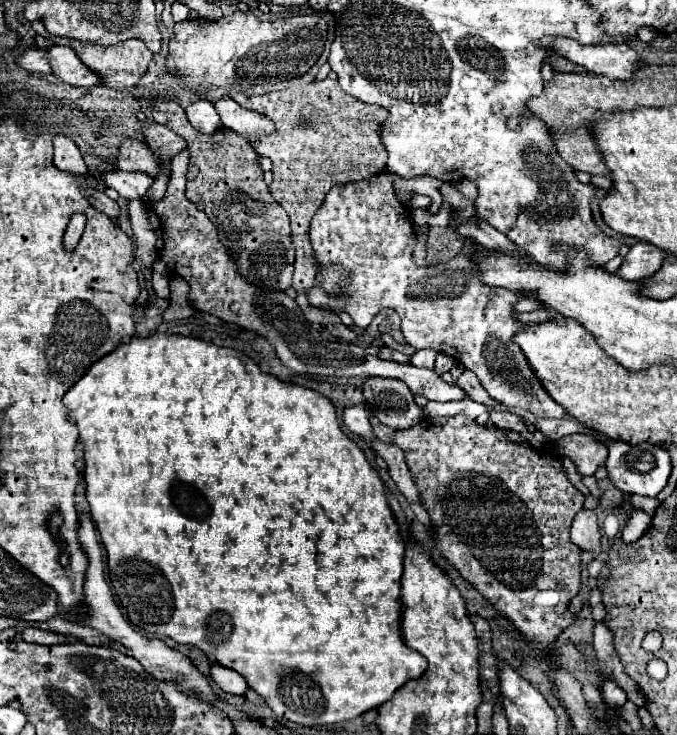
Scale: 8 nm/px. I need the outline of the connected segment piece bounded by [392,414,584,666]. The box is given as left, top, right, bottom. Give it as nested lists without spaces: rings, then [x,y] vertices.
[[[464,414],[426,416],[410,430],[396,430],[392,440],[402,448],[420,490],[422,506],[432,522],[436,550],[466,582],[482,592],[496,612],[508,618],[526,636],[540,658],[552,666],[556,638],[578,618],[578,614],[568,612],[568,606],[582,588],[582,558],[580,548],[570,542],[570,524],[584,506],[584,494],[572,486],[562,462],[542,450],[516,444],[508,440],[504,430],[480,426]]]

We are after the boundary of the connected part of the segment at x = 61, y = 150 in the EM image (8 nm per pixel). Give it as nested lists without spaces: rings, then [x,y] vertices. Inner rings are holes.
[[[66,136],[54,138],[54,166],[60,168],[62,172],[69,172],[78,176],[88,174],[87,165],[84,164],[84,158],[82,158],[78,146]]]

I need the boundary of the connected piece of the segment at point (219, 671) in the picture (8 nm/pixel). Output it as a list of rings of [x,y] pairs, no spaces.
[[[212,666],[212,680],[228,694],[234,694],[234,696],[246,696],[246,690],[248,690],[248,684],[246,680],[234,672],[234,670],[228,670],[224,666]]]

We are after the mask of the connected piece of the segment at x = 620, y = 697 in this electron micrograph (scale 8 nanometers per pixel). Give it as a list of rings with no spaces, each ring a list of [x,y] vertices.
[[[604,680],[604,686],[602,686],[602,698],[606,700],[608,706],[620,706],[624,704],[628,698],[626,698],[626,692],[614,684],[612,680]]]

